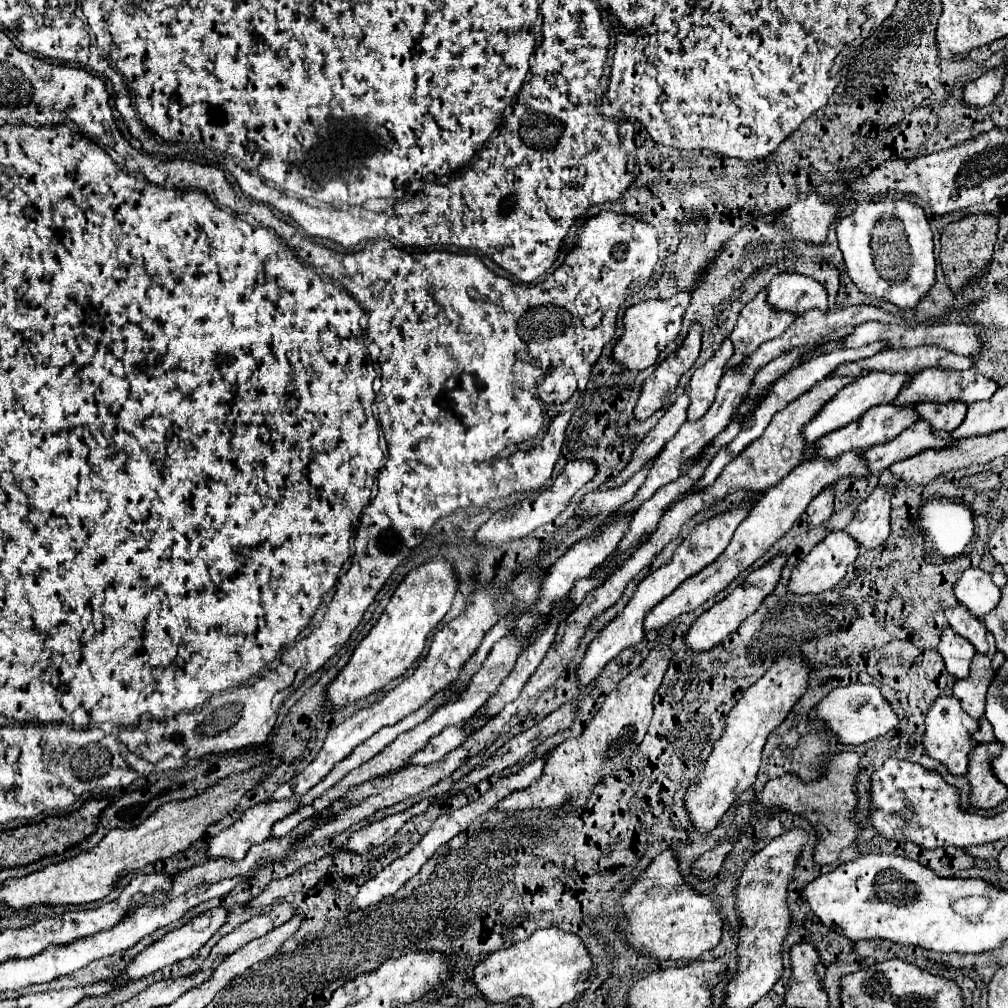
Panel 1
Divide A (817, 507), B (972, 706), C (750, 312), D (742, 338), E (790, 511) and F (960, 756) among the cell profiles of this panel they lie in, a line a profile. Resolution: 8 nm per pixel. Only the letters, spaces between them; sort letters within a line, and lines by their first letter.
A
B
C D
E
F

